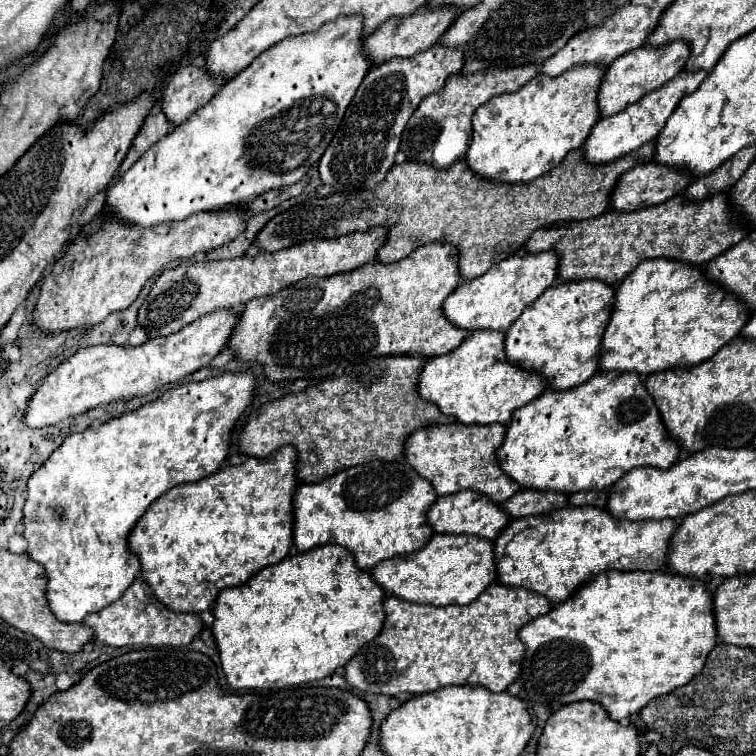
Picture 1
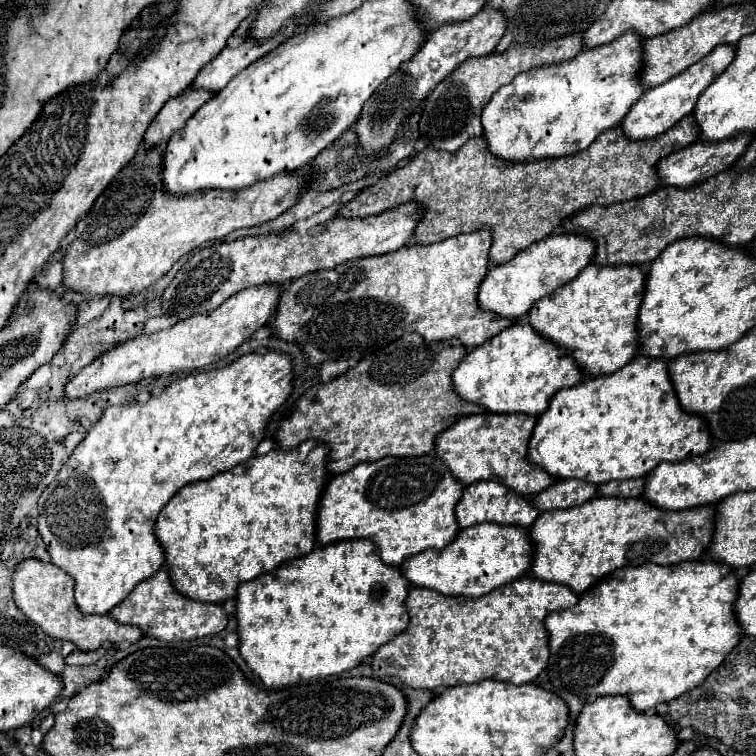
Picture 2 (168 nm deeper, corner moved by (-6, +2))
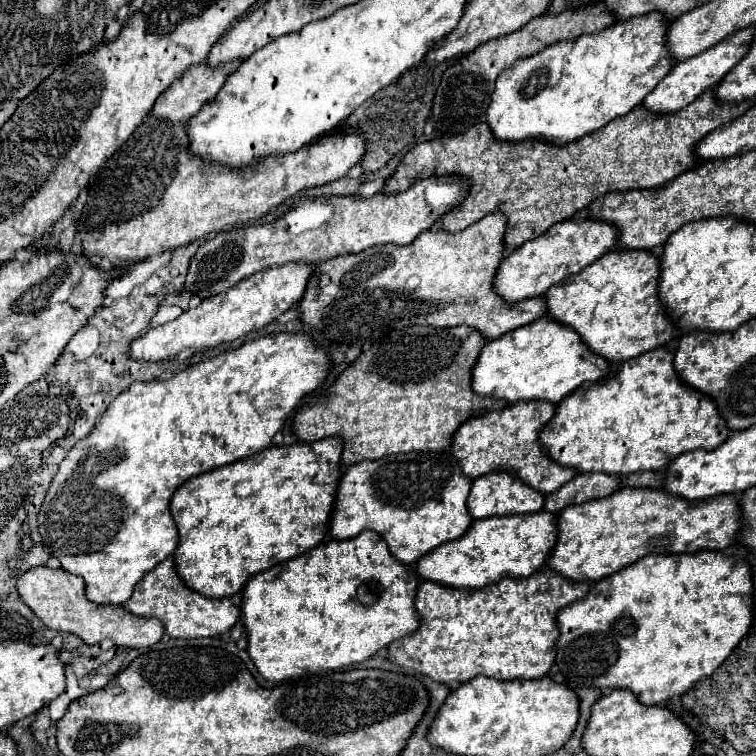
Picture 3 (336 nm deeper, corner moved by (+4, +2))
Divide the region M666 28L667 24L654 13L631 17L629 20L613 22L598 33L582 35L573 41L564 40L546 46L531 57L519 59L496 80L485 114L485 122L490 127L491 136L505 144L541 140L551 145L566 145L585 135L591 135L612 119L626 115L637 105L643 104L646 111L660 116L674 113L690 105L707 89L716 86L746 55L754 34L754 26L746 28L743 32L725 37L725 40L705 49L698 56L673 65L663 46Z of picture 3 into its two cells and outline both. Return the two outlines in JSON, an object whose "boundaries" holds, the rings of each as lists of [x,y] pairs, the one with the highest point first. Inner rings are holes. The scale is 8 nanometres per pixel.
{"boundaries":[[[[654,13],[631,17],[629,20],[613,22],[598,33],[582,35],[573,41],[564,40],[546,46],[531,57],[519,59],[496,80],[485,114],[491,136],[505,144],[541,140],[551,145],[566,145],[591,135],[612,119],[626,115],[637,105],[643,104],[644,97],[674,66],[663,46],[666,28],[667,24]]],[[[754,26],[746,28],[743,32],[733,33],[725,40],[705,49],[698,56],[684,60],[681,64],[675,64],[649,95],[643,99],[643,106],[649,113],[662,114],[674,113],[694,102],[701,93],[714,86],[723,79],[724,75],[731,71],[742,57],[746,55],[749,43],[754,34]]]]}

